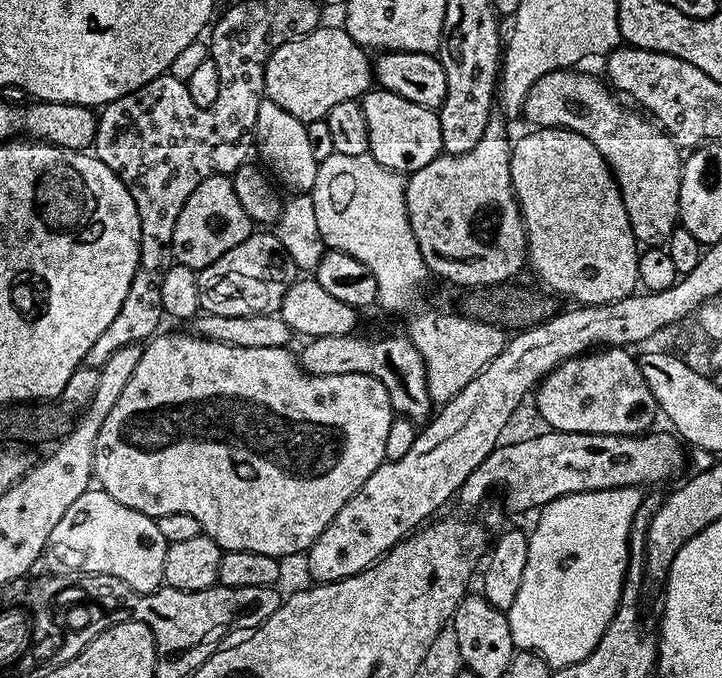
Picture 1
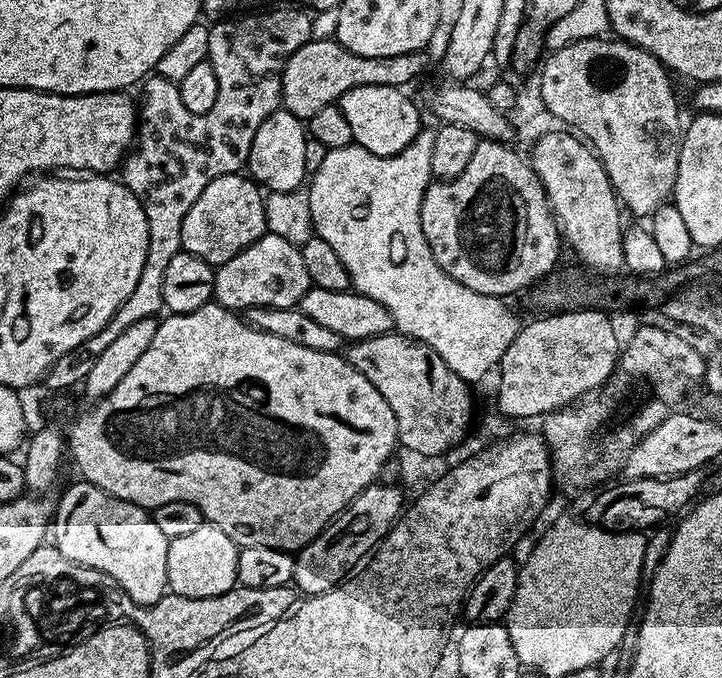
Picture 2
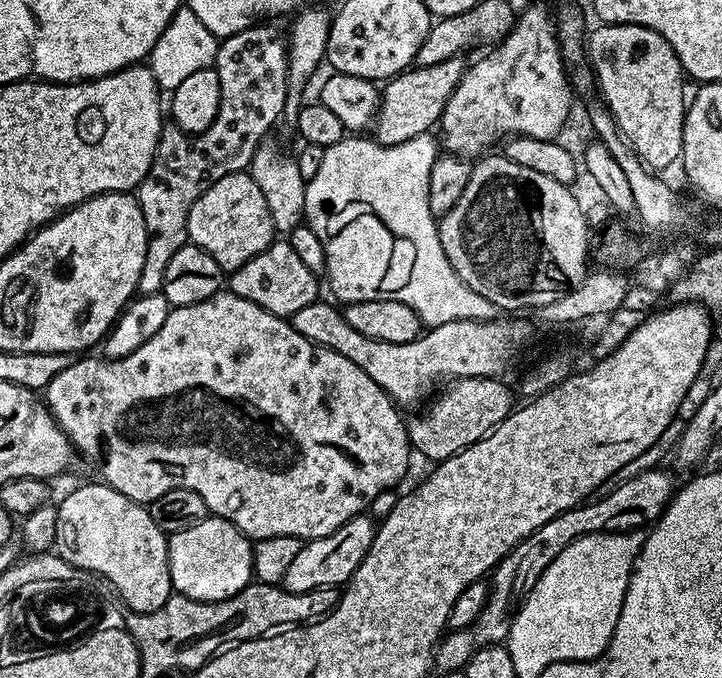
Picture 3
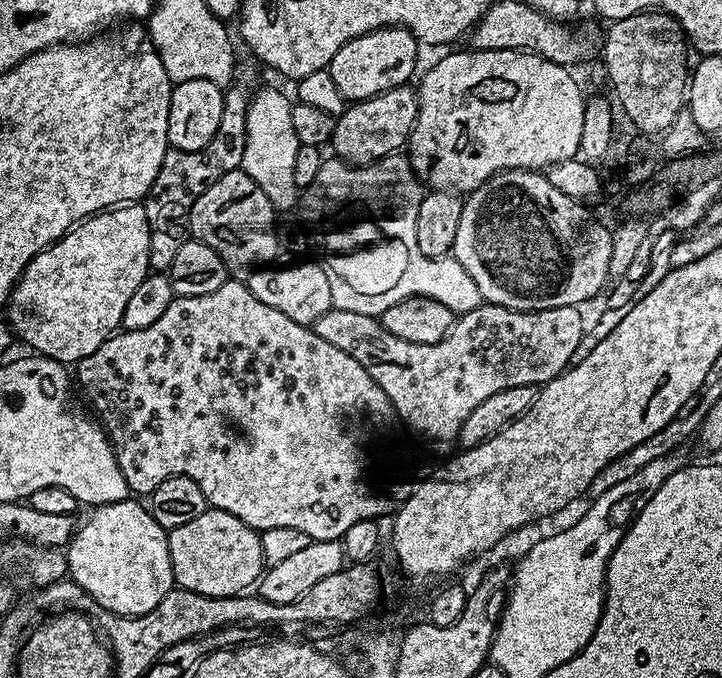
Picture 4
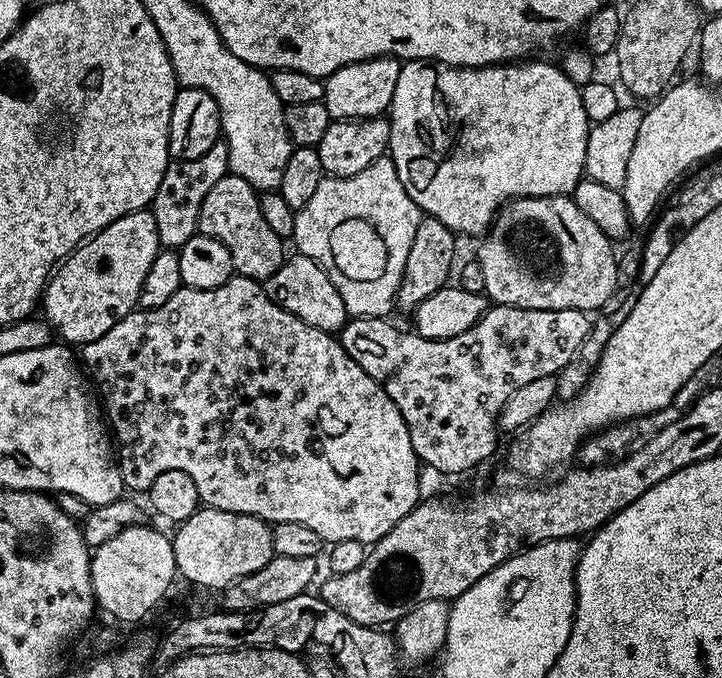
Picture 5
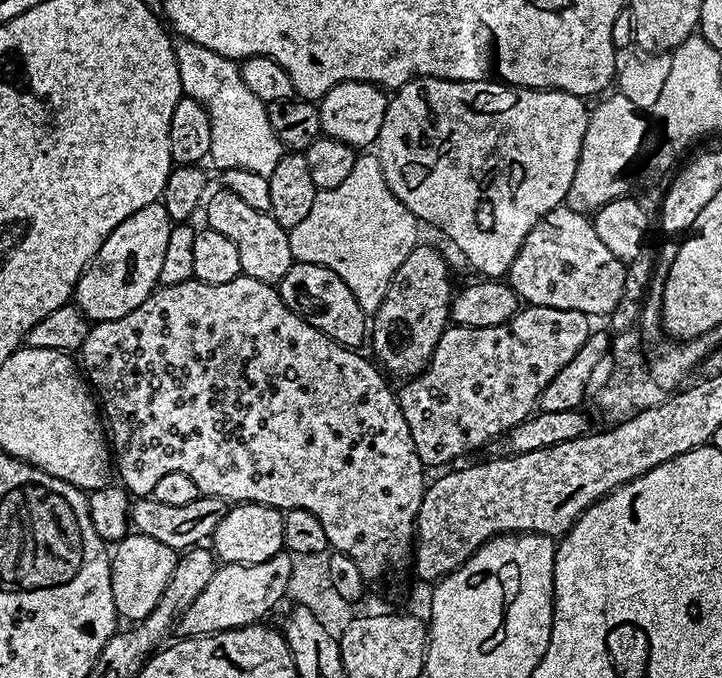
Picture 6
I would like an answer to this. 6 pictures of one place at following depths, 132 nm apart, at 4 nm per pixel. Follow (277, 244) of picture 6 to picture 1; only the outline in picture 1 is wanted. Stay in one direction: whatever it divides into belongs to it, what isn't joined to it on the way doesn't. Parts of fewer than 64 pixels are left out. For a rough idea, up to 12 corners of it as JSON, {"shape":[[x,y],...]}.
{"shape":[[231,176],[186,198],[173,261],[205,268],[246,242],[254,222]]}

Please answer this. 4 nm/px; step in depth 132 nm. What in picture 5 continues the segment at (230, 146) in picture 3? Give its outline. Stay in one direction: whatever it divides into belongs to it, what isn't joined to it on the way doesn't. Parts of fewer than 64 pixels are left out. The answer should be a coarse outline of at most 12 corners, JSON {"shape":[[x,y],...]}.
{"shape":[[228,143],[169,159],[150,205],[158,238],[197,235],[202,202],[229,175]]}

